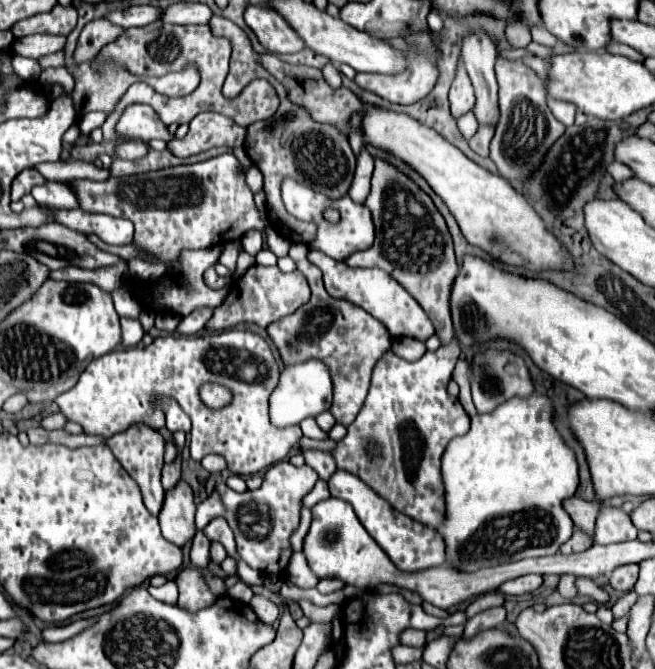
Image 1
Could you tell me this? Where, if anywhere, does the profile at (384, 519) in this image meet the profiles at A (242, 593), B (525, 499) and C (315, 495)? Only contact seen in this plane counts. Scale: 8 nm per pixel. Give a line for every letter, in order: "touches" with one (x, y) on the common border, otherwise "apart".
A: apart
B: touches (444, 545)
C: touches (328, 489)

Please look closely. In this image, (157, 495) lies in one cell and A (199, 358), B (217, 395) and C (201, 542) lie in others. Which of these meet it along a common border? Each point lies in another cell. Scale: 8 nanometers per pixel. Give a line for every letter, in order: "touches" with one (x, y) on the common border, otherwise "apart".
A: touches (131, 425)
B: apart
C: apart

